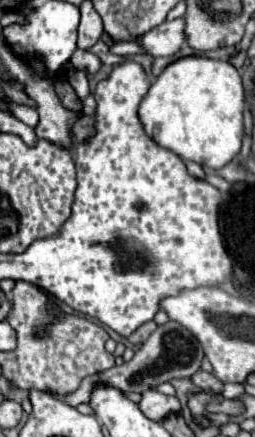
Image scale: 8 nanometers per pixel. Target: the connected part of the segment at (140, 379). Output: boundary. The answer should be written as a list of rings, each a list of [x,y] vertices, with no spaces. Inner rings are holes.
[[[169,320],[167,324],[157,326],[157,330],[149,336],[149,340],[143,342],[143,346],[135,352],[131,362],[125,362],[125,364],[113,366],[113,368],[105,370],[105,372],[87,376],[81,382],[81,386],[77,388],[77,392],[71,392],[69,396],[57,396],[55,392],[47,392],[47,394],[51,394],[57,400],[63,400],[69,406],[79,406],[79,404],[89,404],[91,390],[97,384],[113,386],[113,388],[119,388],[123,392],[145,392],[149,388],[155,388],[161,382],[169,382],[173,378],[189,378],[189,376],[193,376],[201,368],[201,360],[203,360],[203,348],[197,342],[197,338],[187,328],[183,328],[181,324]],[[169,334],[171,334],[171,342],[169,342]]]

